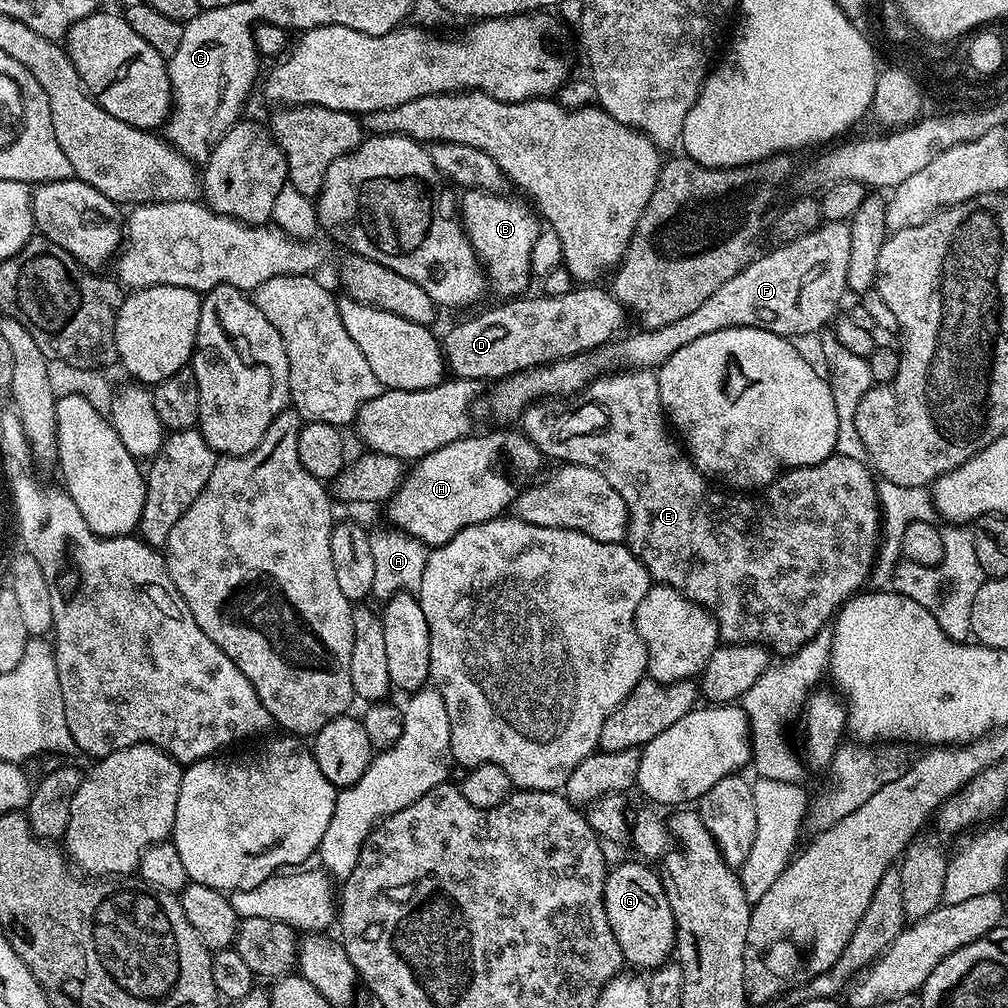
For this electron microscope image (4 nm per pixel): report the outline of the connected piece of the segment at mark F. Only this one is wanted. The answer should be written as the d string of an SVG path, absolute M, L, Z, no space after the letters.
M824 222L816 231L806 234L789 244L773 247L773 252L757 255L734 278L722 282L698 310L686 314L686 318L678 318L670 326L636 330L633 336L625 335L617 339L611 346L596 348L593 352L582 356L571 356L565 360L555 360L552 364L543 364L525 372L497 380L491 385L492 400L496 403L496 416L500 420L519 421L529 404L545 398L568 398L588 387L593 380L605 375L615 364L624 370L656 370L665 364L673 354L682 350L682 346L690 346L694 338L702 338L706 334L714 334L718 330L731 328L761 328L785 338L810 334L827 329L833 323L836 311L840 308L840 299L846 295L847 266L850 261L851 230L844 222Z

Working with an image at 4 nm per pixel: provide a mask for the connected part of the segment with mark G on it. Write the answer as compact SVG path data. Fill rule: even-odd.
M623 862L609 871L604 883L604 905L610 930L618 938L625 961L636 968L651 970L669 963L676 947L676 923L670 910L663 879L647 868L647 863Z

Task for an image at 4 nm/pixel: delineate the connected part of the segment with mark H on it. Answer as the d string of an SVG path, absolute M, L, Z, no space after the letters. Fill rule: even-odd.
M523 431L476 435L450 442L450 446L426 454L407 469L400 489L386 504L391 527L429 546L448 544L466 526L503 517L520 493L541 475L541 454Z

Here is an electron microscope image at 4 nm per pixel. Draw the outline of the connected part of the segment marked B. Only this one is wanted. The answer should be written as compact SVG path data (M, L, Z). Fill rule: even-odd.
M470 188L463 195L458 200L458 211L464 232L472 249L476 251L476 259L486 269L486 280L491 291L493 288L500 298L516 298L527 293L528 279L532 280L534 276L531 251L534 250L535 240L542 231L541 221L527 203L524 205L520 200L511 200L505 194Z

